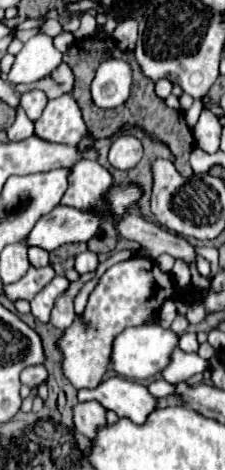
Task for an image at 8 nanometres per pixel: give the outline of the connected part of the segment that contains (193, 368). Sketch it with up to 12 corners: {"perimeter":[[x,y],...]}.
{"perimeter":[[177,348],[161,374],[167,382],[187,382],[207,370],[207,360]]}

